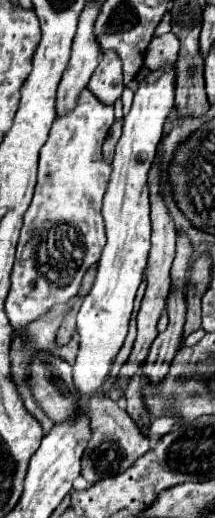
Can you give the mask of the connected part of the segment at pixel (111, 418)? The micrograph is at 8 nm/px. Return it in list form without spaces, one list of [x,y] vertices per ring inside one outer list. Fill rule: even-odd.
[[[96,394],[92,402],[88,402],[88,412],[90,412],[90,426],[92,426],[92,438],[86,446],[86,452],[82,456],[82,476],[96,484],[96,480],[120,474],[128,470],[140,456],[144,456],[150,448],[148,436],[140,432],[136,422],[128,416],[128,412],[118,406],[114,400],[108,396]]]

